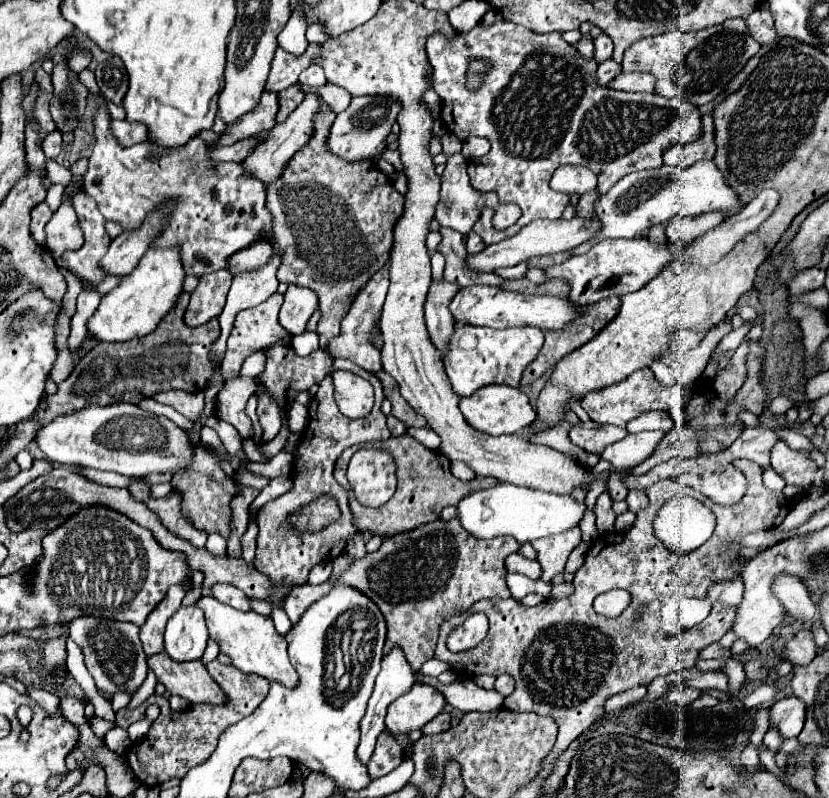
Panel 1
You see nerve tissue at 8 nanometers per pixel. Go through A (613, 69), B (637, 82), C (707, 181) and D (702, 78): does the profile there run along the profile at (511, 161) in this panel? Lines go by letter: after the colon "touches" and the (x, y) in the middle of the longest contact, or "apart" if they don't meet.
A: touches (596, 77)
B: touches (629, 91)
C: touches (628, 174)
D: touches (676, 97)

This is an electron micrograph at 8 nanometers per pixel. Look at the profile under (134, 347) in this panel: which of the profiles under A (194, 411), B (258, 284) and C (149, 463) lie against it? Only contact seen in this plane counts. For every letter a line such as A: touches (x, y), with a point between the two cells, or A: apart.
A: touches (176, 389)
B: touches (215, 342)
C: touches (88, 406)

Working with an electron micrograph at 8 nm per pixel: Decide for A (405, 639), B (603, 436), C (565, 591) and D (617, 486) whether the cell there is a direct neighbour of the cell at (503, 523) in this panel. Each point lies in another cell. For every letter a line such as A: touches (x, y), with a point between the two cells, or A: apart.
A: touches (485, 538)
B: apart
C: apart
D: apart

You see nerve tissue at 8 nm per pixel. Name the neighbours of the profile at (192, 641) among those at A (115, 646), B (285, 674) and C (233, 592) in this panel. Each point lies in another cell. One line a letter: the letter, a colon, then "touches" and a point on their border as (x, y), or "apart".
A: apart
B: touches (204, 620)
C: apart

